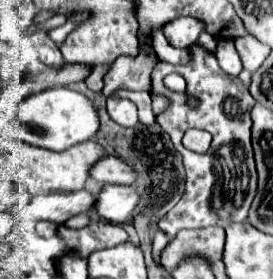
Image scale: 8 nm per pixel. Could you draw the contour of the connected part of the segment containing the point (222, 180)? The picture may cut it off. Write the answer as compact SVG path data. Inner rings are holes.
M193 43L189 47L193 63L189 67L173 67L169 63L157 61L153 69L153 89L167 95L171 99L171 107L157 117L157 123L165 133L169 133L173 145L183 157L185 167L185 193L179 199L179 203L157 223L159 231L153 239L153 255L155 261L159 261L161 249L169 243L169 239L175 237L179 229L193 229L193 227L209 227L209 225L223 225L223 223L235 223L245 221L249 205L257 191L257 171L253 161L253 149L251 149L251 109L255 105L255 99L251 97L249 89L241 83L239 77L225 75L221 71L215 55L201 47L199 43ZM179 73L187 81L187 93L193 93L201 99L201 105L191 111L185 105L185 95L171 91L163 85L165 75ZM187 129L203 129L213 135L211 147L205 155L195 155L193 151L187 151L181 145L181 137Z

